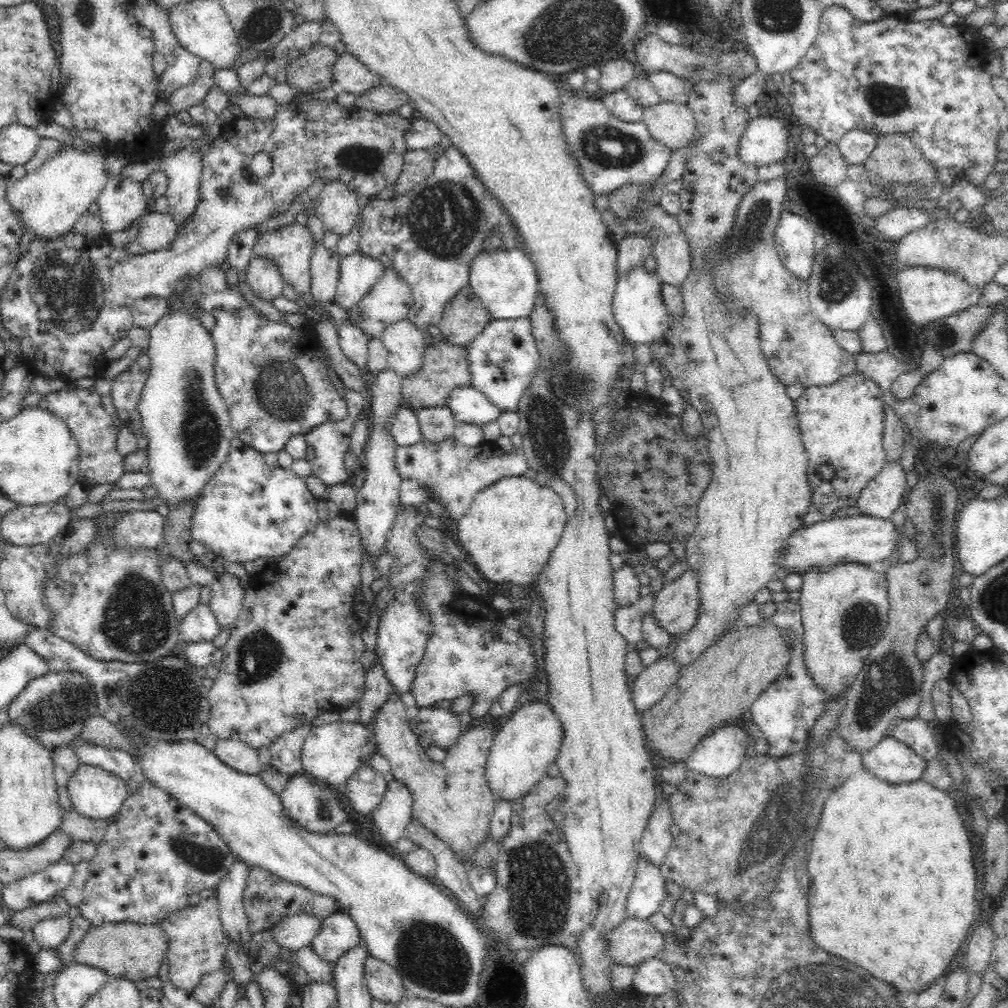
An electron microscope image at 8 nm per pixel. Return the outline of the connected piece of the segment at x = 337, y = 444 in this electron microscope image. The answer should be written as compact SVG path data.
M345 388L345 399L347 400L346 416L336 422L324 422L323 425L315 426L314 429L304 433L307 449L305 459L309 462L313 475L322 479L326 486L344 483L350 471L344 465L344 456L349 448L350 435L361 409L365 406L365 395L354 389Z

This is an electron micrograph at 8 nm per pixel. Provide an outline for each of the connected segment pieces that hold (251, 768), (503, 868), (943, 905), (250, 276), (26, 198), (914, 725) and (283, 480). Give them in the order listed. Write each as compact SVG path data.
M220 739L214 751L220 761L242 774L259 774L264 769L258 751L240 739Z
M560 774L556 777L544 775L528 794L513 803L508 834L498 840L493 839L489 834L484 838L484 842L480 842L480 848L476 850L474 858L468 860L472 866L488 867L496 879L494 890L486 896L477 921L482 921L485 926L489 926L496 932L499 940L513 953L522 948L533 950L548 945L565 946L572 952L578 953L578 938L582 922L578 867L571 857L569 846L558 837L551 814L544 811L544 807L556 796L562 795L564 790L566 790L566 781Z
M863 766L853 771L852 776L842 786L838 786L832 794L834 796L824 806L816 836L812 838L810 860L808 860L810 882L812 882L810 898L808 898L811 937L822 950L852 962L852 967L867 970L872 976L892 985L897 991L920 992L920 990L928 988L932 982L936 982L940 976L945 976L955 965L954 958L959 956L958 950L963 948L964 941L976 923L974 919L976 870L974 870L974 862L972 862L972 846L968 840L968 831L966 831L964 821L956 809L955 801L946 794L946 791L940 790L922 779L909 783L888 784L870 774Z
M253 256L249 260L242 279L250 286L256 298L266 302L272 302L281 296L285 286L277 266L271 260L259 256Z
M64 144L62 146L63 149L52 159L46 160L41 166L36 168L36 170L29 172L24 176L24 178L18 178L18 180L14 180L14 178L10 178L9 176L6 179L6 187L7 187L7 199L10 203L12 212L16 214L16 217L22 218L19 220L19 223L22 224L23 230L26 230L28 234L30 234L30 238L45 238L45 240L48 240L48 238L56 238L56 236L63 236L64 234L67 234L69 231L72 231L72 227L76 222L78 222L78 219L84 212L88 211L88 207L92 202L96 202L96 199L100 194L102 194L102 190L104 190L108 179L107 174L105 171L107 171L107 163L105 161L108 152L106 152L102 147L99 149L97 148L96 151L94 151L91 148L85 148L82 150L75 149L69 145Z
M918 716L911 719L900 719L892 725L889 735L907 744L922 758L930 760L937 756L940 747L930 725Z
M234 437L231 442L226 460L221 464L220 468L210 477L210 480L204 485L201 495L195 500L195 509L192 515L191 524L191 540L201 542L209 551L217 555L218 559L223 562L231 563L246 563L264 557L284 557L294 546L296 541L300 540L304 534L307 534L316 526L316 523L321 522L317 511L318 498L314 497L308 490L308 485L302 477L294 474L290 468L282 468L281 466L271 467L263 457L261 452L254 450L251 446L244 444L239 438Z

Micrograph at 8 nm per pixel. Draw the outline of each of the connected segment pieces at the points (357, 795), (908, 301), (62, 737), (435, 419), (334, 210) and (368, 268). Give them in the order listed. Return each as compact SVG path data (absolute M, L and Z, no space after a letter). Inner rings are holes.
M368 761L348 778L347 786L352 808L360 814L368 815L382 803L387 782L384 774L374 769Z
M909 266L902 267L898 272L898 292L901 305L908 319L920 329L940 318L946 318L969 306L980 304L982 302L981 288L968 283L956 271L946 271L938 267Z
M74 671L50 672L33 678L7 706L8 720L21 727L30 737L42 746L54 749L61 745L70 745L82 732L84 723L90 716L97 714L97 702L92 685Z
M433 406L414 410L423 440L442 442L453 436L457 422L446 406Z
M339 181L327 183L324 191L312 203L315 208L316 218L322 221L323 228L326 231L338 234L340 238L350 233L360 212L360 207L358 207L358 195Z
M361 253L340 257L339 277L334 301L346 311L358 306L364 294L376 284L385 266L375 258Z

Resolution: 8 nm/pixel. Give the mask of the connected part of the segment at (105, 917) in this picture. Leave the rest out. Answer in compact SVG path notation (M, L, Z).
M146 779L134 794L124 800L117 814L108 819L108 830L97 842L96 856L89 861L90 876L78 906L80 916L86 918L91 926L118 921L160 923L168 914L186 908L192 894L217 887L234 862L235 854L211 824Z

